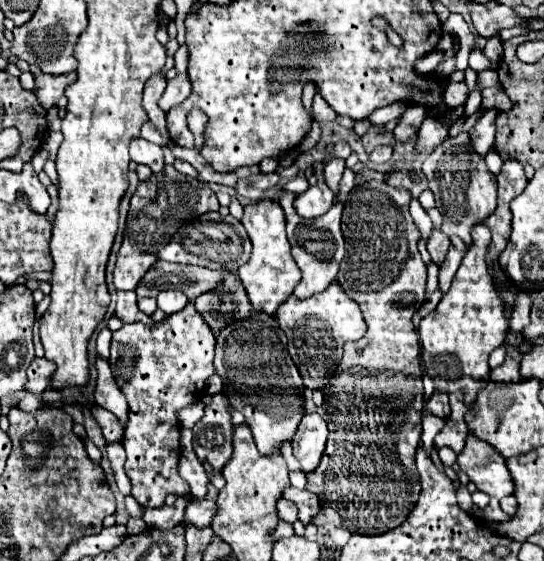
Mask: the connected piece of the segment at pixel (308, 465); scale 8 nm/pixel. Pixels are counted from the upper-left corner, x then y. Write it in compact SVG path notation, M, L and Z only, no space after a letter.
M305 414L293 438L293 454L301 462L303 472L319 466L327 442L327 422L319 414Z

